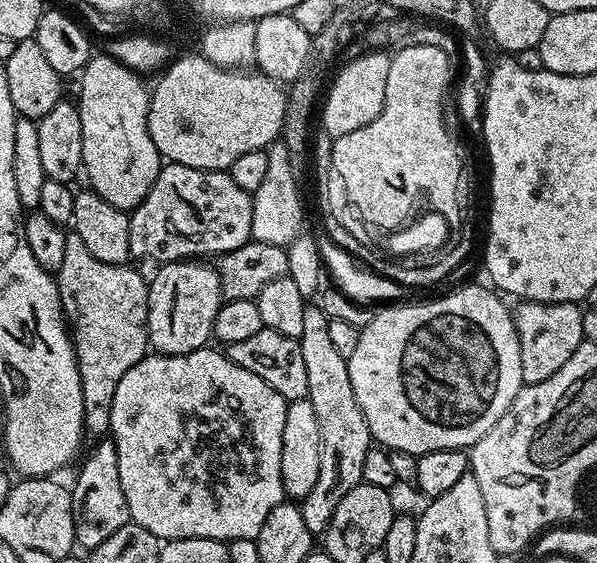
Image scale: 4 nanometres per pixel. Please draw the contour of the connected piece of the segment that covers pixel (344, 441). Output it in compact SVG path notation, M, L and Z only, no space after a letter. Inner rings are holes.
M306 306L304 333L297 340L308 372L306 398L312 401L312 409L316 409L316 418L320 420L320 477L316 477L312 493L308 493L308 497L300 503L304 523L314 537L325 532L328 521L332 521L332 513L336 513L336 505L340 505L340 500L362 482L364 456L372 446L368 421L364 421L364 413L360 413L360 405L356 405L356 393L352 393L347 359L340 357L340 352L330 340L327 322L321 307Z

